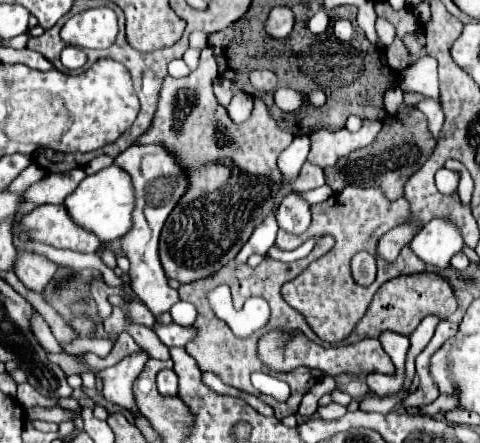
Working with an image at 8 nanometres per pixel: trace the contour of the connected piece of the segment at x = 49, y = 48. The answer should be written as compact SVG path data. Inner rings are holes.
M60 22L54 28L46 30L42 36L30 38L28 44L26 44L26 48L40 52L44 58L48 58L54 64L56 70L60 70L60 72L66 74L68 68L64 68L62 62L60 62L60 52L62 52L62 48L66 48L66 42L60 38L58 32L60 32Z

